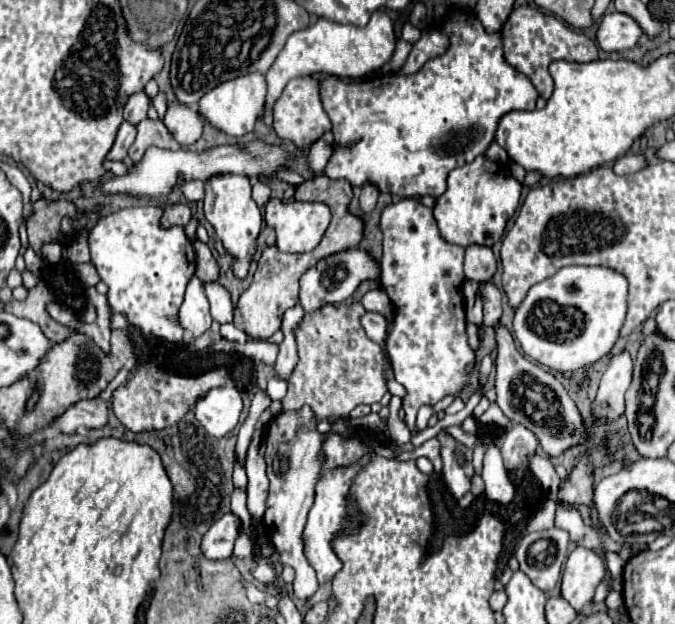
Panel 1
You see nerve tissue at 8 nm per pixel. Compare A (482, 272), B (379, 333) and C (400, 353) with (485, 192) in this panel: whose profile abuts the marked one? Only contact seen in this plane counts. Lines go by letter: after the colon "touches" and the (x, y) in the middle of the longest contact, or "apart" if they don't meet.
A: touches (479, 245)
B: apart
C: touches (440, 232)

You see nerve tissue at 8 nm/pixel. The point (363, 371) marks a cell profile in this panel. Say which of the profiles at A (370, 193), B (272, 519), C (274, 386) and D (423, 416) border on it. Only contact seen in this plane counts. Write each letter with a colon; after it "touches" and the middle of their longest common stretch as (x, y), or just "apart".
A: apart
B: touches (301, 408)
C: touches (286, 391)
D: apart

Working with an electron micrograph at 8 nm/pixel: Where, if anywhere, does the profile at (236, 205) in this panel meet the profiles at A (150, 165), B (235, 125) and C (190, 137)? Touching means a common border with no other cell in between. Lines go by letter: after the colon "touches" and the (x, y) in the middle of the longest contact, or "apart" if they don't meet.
A: touches (227, 172)
B: apart
C: apart

